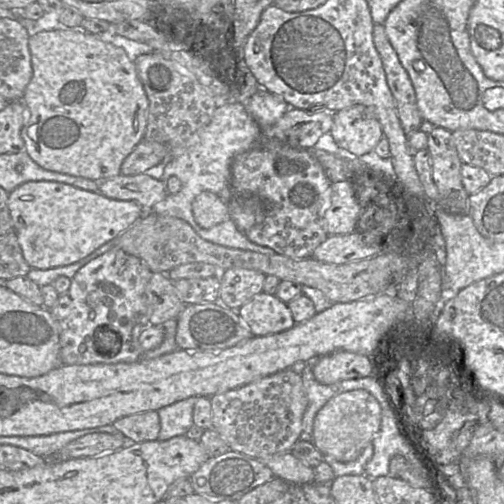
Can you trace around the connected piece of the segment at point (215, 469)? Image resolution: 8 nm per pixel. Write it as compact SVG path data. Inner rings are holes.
M230 450L221 456L210 457L191 475L190 481L196 494L208 498L238 501L244 495L271 481L274 477L272 470L261 460Z

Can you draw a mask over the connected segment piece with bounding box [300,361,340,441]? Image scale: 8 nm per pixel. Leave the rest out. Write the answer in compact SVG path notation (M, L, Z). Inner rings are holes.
M306 362L302 372L302 380L306 395L308 398L308 406L304 412L302 419L301 440L312 441L314 419L318 411L337 394L337 388L340 382L325 385L319 383L312 370L312 362Z

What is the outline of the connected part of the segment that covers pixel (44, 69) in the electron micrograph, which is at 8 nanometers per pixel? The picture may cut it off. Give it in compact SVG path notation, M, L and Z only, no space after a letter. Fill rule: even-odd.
M55 29L36 33L29 38L29 50L33 76L22 98L27 108L27 123L21 131L25 142L25 151L35 163L49 171L83 177L96 182L118 176L122 162L144 138L147 127L149 101L134 61L129 59L123 48L101 40L98 34L91 34L81 29Z

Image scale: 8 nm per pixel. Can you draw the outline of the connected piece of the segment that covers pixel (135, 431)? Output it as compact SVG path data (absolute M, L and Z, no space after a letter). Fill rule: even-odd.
M146 411L117 419L112 424L135 443L158 440L161 429L157 411Z

